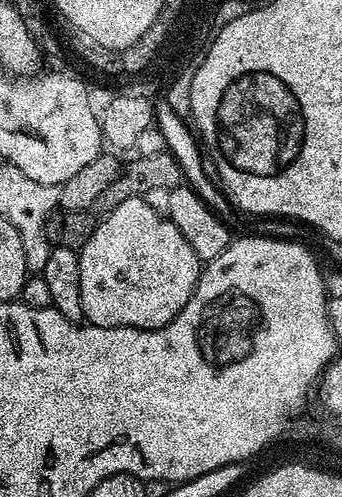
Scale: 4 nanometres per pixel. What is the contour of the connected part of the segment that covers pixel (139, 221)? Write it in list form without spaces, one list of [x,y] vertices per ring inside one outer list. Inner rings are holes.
[[[129,194],[121,200],[102,220],[96,221],[91,238],[87,238],[87,242],[79,250],[79,294],[83,302],[83,314],[88,323],[99,326],[100,328],[162,328],[167,326],[167,322],[171,322],[175,318],[175,314],[179,314],[179,310],[183,310],[183,306],[187,306],[187,302],[191,298],[191,294],[197,285],[197,279],[201,277],[203,262],[195,254],[195,250],[191,250],[191,242],[187,242],[187,238],[183,238],[183,234],[179,234],[179,230],[164,215],[161,216],[148,204],[148,199],[142,198],[137,194]]]

